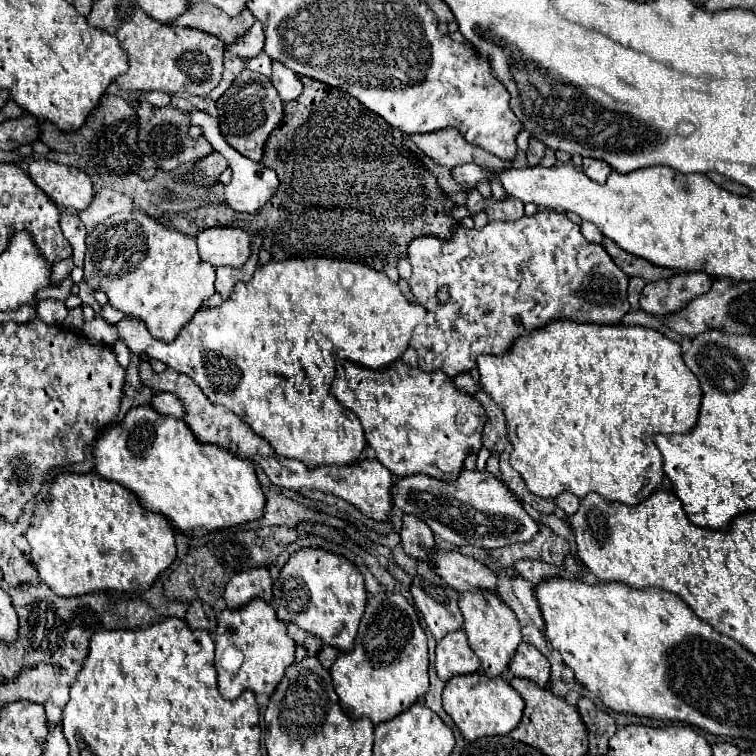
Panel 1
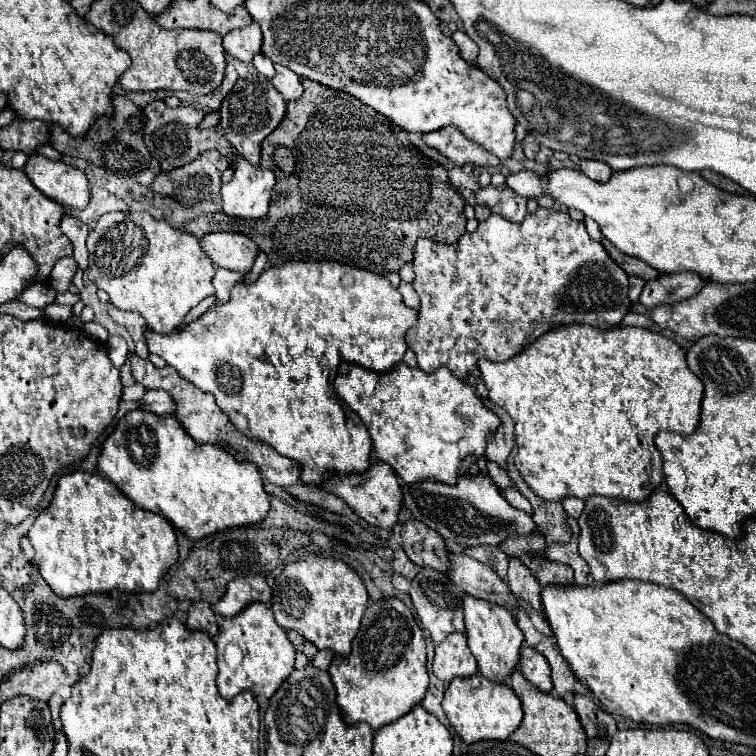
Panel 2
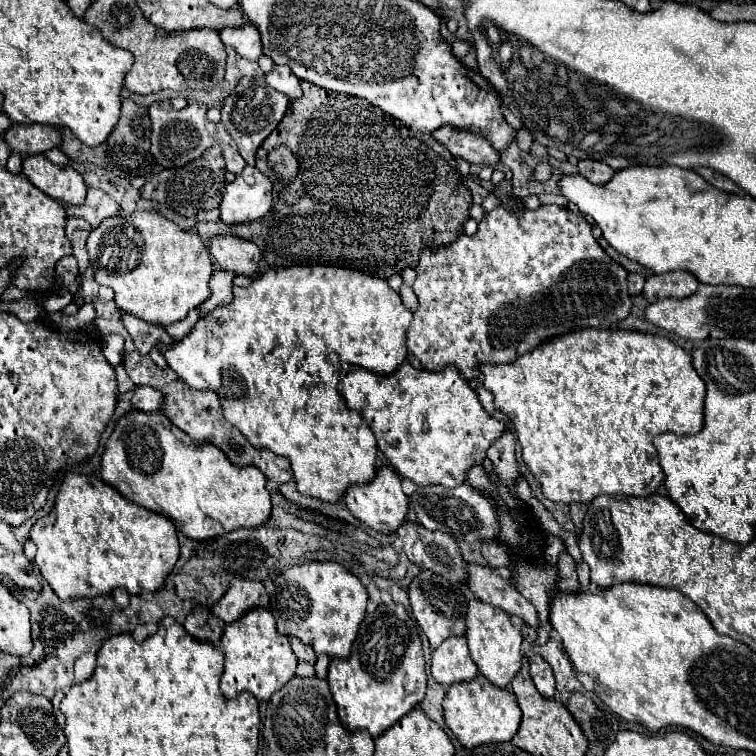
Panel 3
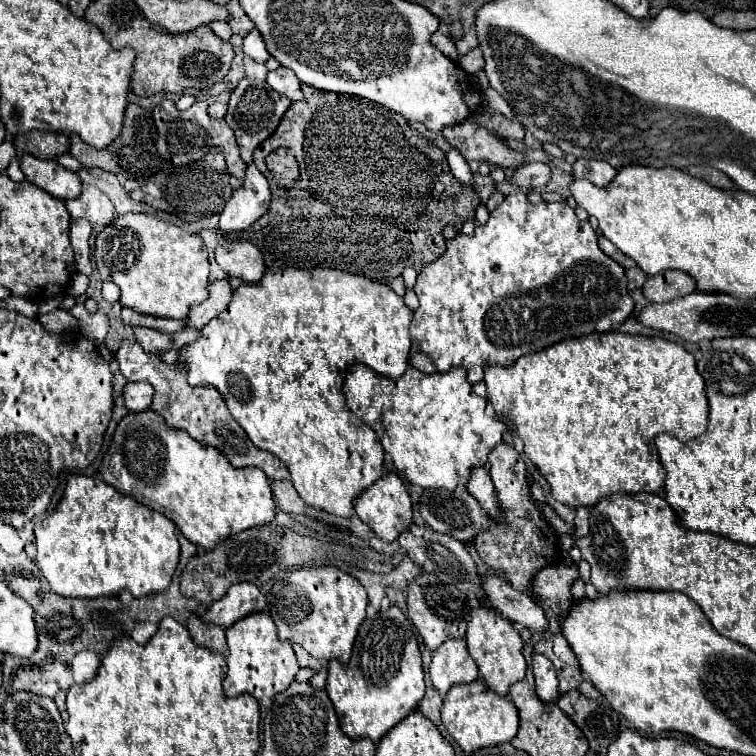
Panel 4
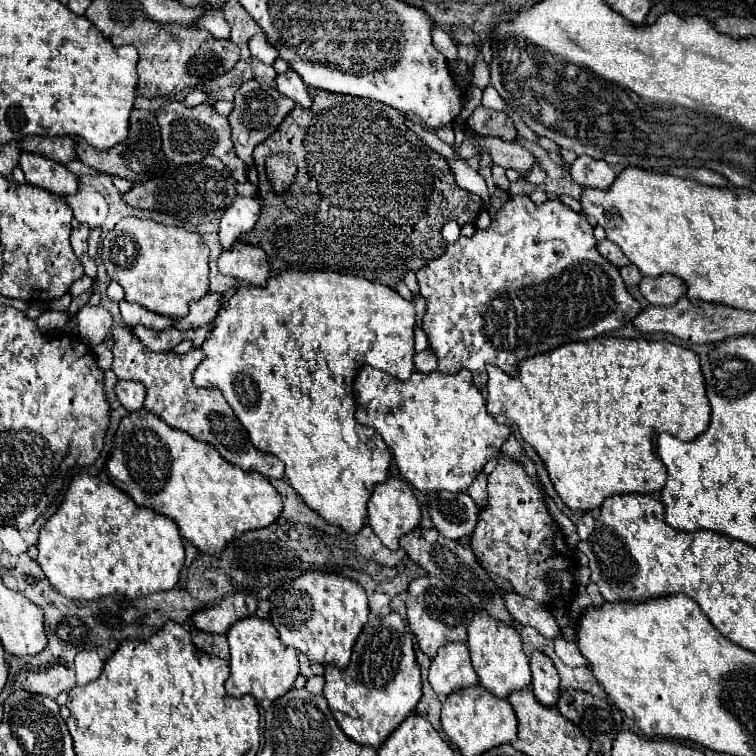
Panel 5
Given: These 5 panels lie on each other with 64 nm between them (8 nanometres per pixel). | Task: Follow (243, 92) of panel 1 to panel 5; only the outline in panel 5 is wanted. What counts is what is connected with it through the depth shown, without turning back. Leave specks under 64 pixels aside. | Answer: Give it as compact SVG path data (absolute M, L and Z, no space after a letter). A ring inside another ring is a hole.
M246 80L234 94L234 110L228 116L228 122L232 126L232 140L236 146L236 154L240 160L244 160L248 166L254 164L252 160L252 150L264 142L270 134L276 132L284 116L294 108L294 102L286 96L282 96L276 88L266 86L256 80Z

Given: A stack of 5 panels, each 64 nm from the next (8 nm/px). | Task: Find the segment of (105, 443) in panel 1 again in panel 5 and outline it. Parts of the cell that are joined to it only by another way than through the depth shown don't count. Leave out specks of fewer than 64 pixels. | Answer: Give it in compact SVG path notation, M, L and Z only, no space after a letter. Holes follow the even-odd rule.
M138 410L122 418L114 436L114 448L108 458L106 472L110 482L132 496L136 504L172 518L178 524L182 538L192 542L204 554L220 554L224 546L242 532L270 526L282 514L280 494L268 480L264 480L264 476L234 468L216 452L216 448L194 440L188 432L168 428L168 424L148 410Z

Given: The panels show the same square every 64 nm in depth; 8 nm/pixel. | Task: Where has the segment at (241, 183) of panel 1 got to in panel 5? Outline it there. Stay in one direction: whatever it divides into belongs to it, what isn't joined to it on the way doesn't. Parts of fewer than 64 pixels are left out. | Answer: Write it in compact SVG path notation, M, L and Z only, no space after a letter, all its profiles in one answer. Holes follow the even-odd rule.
M252 166L248 170L248 182L256 188L256 192L252 196L236 196L236 200L232 202L232 206L224 212L222 220L220 220L220 232L218 232L218 238L220 238L220 244L224 248L230 248L240 234L244 232L250 232L262 212L262 202L260 202L260 192L258 192L258 172L256 168Z

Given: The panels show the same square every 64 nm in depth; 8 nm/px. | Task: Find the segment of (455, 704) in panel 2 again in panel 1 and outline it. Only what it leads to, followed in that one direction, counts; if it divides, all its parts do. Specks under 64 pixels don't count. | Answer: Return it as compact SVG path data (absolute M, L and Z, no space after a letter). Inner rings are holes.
M472 672L458 674L446 682L442 692L442 706L462 736L466 740L476 740L482 736L508 734L512 728L516 728L522 720L524 700L504 678L486 678L484 672Z

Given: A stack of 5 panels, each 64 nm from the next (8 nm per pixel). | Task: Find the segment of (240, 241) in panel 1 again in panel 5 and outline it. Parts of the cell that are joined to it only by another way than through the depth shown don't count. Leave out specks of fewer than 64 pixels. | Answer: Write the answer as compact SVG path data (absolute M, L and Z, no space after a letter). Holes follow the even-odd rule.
M236 242L232 244L232 248L222 250L222 254L218 256L218 268L222 274L252 286L266 284L266 278L270 276L264 250L244 242Z

